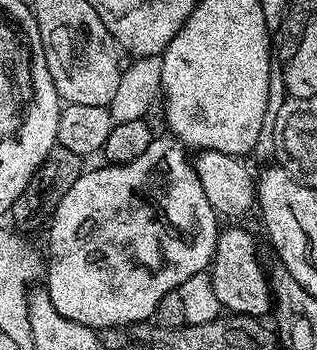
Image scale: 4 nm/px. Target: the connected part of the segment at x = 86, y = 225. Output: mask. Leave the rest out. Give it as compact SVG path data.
M152 140L147 151L137 160L133 160L129 166L99 164L92 174L84 176L83 182L73 183L67 192L60 196L59 203L55 206L55 215L51 218L51 235L47 238L48 255L46 254L49 261L45 266L46 277L49 276L51 279L45 283L45 289L49 300L53 300L53 308L57 308L61 316L65 316L65 320L73 320L96 332L104 332L103 330L109 329L110 326L130 328L148 321L154 315L157 300L161 300L161 296L187 285L189 279L208 269L214 257L215 241L219 235L219 227L217 228L215 221L217 221L217 215L210 206L209 200L206 199L201 180L195 174L194 165L189 164L189 158L187 162L186 156L171 142Z

